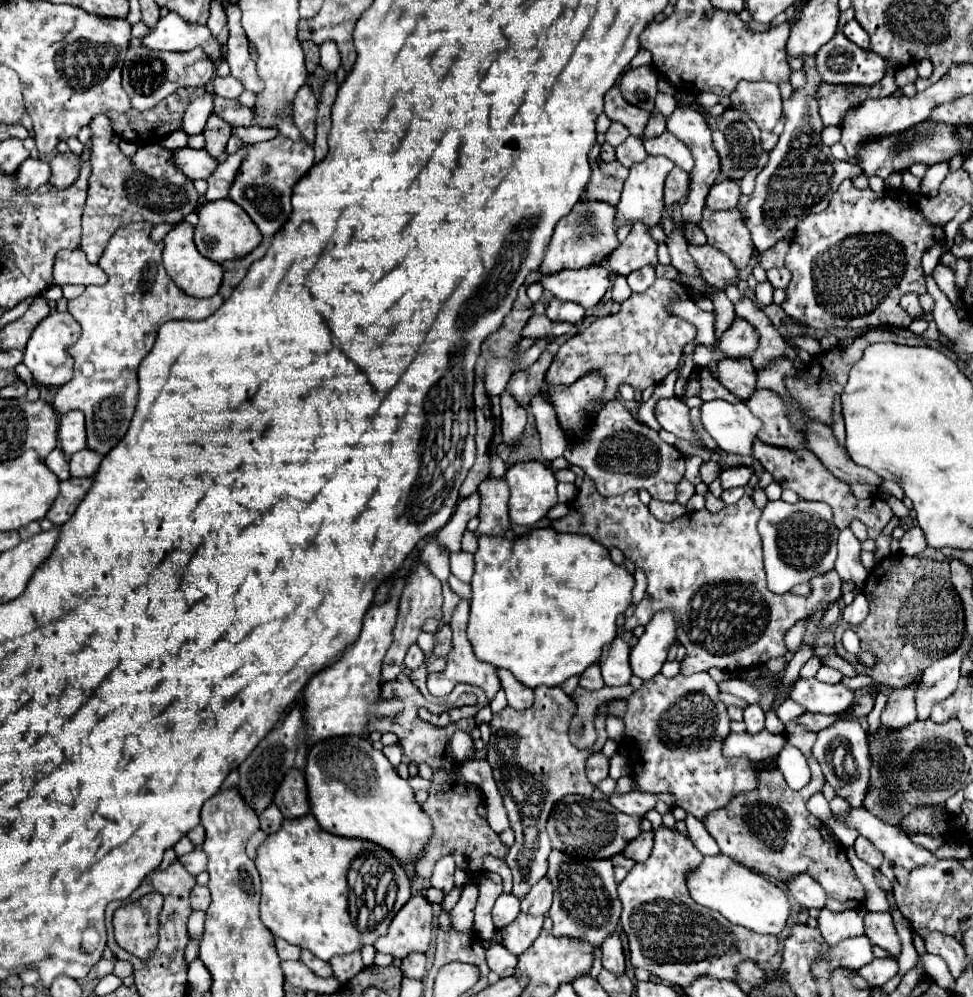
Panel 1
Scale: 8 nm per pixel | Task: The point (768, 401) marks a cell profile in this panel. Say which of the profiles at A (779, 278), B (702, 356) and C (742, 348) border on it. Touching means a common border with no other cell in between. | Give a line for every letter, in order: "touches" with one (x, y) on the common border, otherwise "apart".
A: apart
B: apart
C: apart

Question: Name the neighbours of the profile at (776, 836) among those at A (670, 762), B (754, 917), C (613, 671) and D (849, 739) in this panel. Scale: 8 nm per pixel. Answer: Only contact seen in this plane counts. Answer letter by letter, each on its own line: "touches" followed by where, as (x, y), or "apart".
A: touches (735, 796)
B: touches (742, 863)
C: apart
D: touches (817, 760)

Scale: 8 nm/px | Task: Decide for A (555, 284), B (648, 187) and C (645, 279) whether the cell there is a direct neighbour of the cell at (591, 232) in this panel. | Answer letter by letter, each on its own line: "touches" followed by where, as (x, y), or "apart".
A: touches (572, 268)
B: touches (614, 218)
C: apart

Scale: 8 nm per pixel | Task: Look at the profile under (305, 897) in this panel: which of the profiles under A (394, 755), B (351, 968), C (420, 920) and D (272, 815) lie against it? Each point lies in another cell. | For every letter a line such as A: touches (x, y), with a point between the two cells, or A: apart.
A: apart
B: touches (343, 954)
C: touches (391, 920)
D: touches (279, 827)

